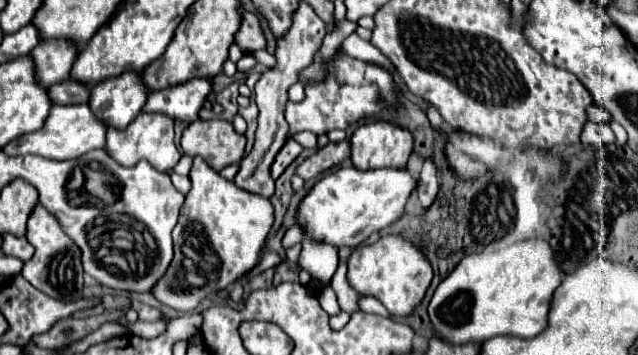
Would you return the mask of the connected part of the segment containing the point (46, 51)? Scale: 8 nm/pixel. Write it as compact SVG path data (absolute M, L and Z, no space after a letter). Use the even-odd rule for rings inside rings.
M40 41L30 55L36 63L36 79L44 87L52 87L70 79L78 45L72 45L72 41Z

